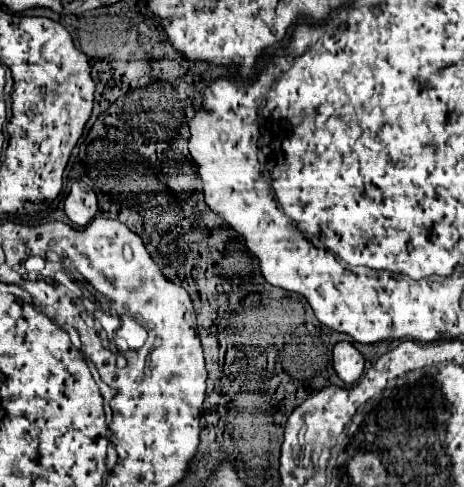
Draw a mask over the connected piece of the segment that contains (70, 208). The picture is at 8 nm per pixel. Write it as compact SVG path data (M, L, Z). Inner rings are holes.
M79 182L73 184L65 198L65 214L75 226L87 226L97 212L97 196L91 188L83 188Z

